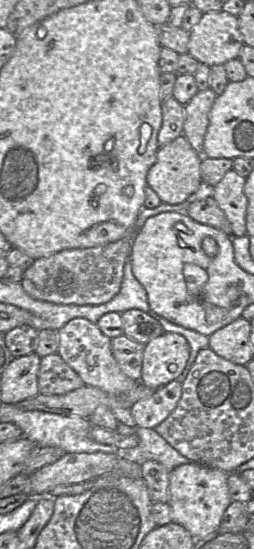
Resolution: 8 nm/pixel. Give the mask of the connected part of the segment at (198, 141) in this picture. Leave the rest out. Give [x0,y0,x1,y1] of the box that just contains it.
[183,87,217,154]

